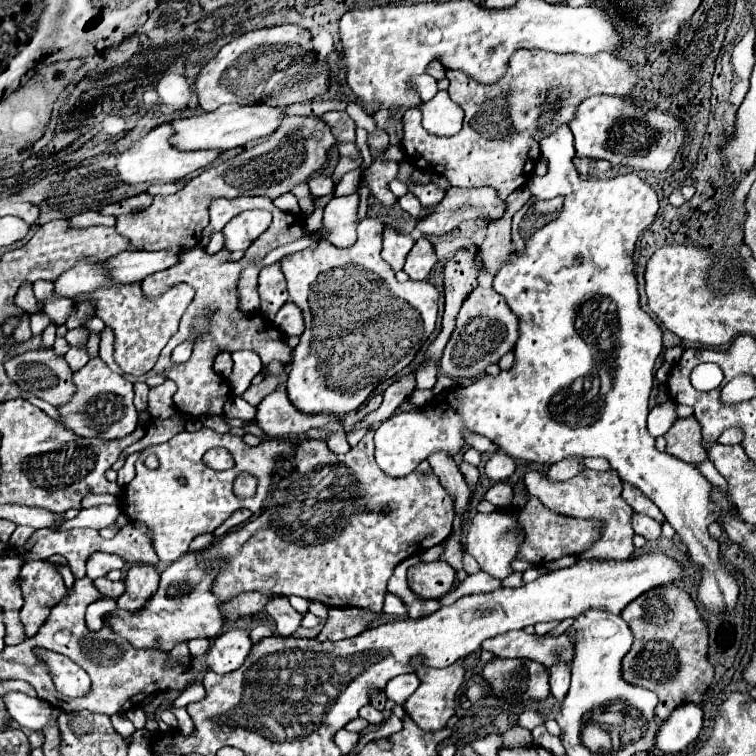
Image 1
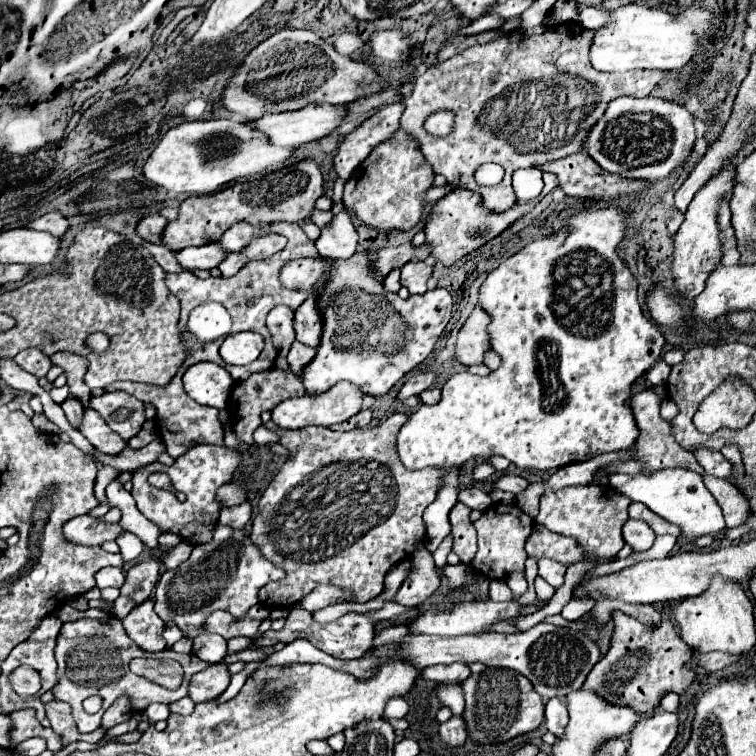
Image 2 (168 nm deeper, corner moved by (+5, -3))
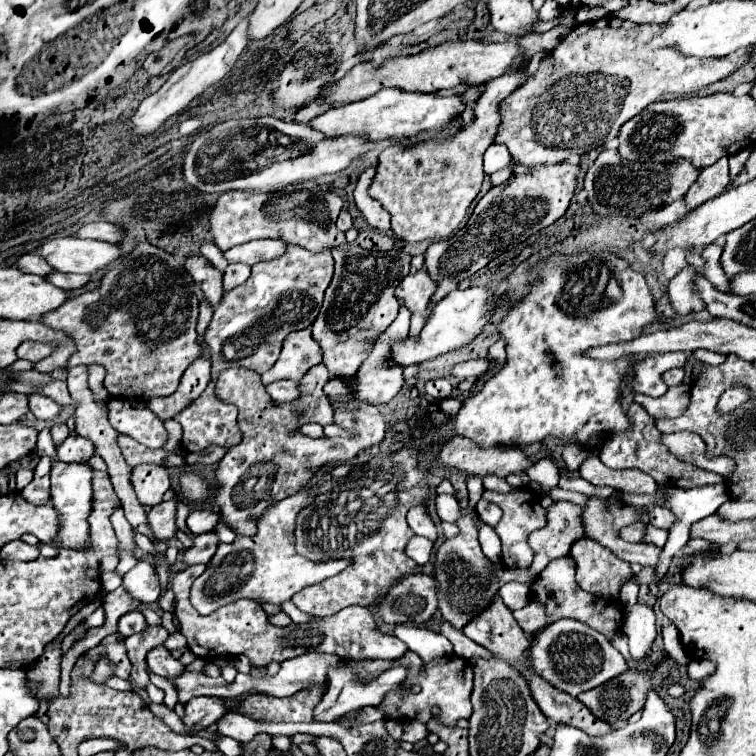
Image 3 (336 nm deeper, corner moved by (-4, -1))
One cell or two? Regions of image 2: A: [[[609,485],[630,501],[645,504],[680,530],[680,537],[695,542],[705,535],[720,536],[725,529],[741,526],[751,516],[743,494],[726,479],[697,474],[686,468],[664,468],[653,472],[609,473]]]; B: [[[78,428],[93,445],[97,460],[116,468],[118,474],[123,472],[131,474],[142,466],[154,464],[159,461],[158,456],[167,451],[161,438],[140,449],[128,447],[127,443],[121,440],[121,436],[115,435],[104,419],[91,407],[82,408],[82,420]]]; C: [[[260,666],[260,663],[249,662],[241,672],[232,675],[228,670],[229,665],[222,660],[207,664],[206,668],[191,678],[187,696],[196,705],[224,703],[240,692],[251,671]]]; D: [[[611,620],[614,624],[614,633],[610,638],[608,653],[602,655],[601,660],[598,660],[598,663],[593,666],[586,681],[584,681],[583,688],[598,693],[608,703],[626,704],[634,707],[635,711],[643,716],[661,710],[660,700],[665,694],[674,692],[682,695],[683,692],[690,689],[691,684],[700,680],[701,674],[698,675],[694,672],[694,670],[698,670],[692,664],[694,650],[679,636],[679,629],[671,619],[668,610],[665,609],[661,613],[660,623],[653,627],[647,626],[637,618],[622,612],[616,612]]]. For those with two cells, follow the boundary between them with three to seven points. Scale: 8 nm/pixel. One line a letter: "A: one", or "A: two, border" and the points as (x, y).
A: two, border (701, 475), (705, 487), (721, 510), (726, 527)
B: two, border (126, 445), (115, 456), (106, 455), (96, 446), (93, 446)
C: two, border (232, 675), (226, 689), (214, 702)
D: one

